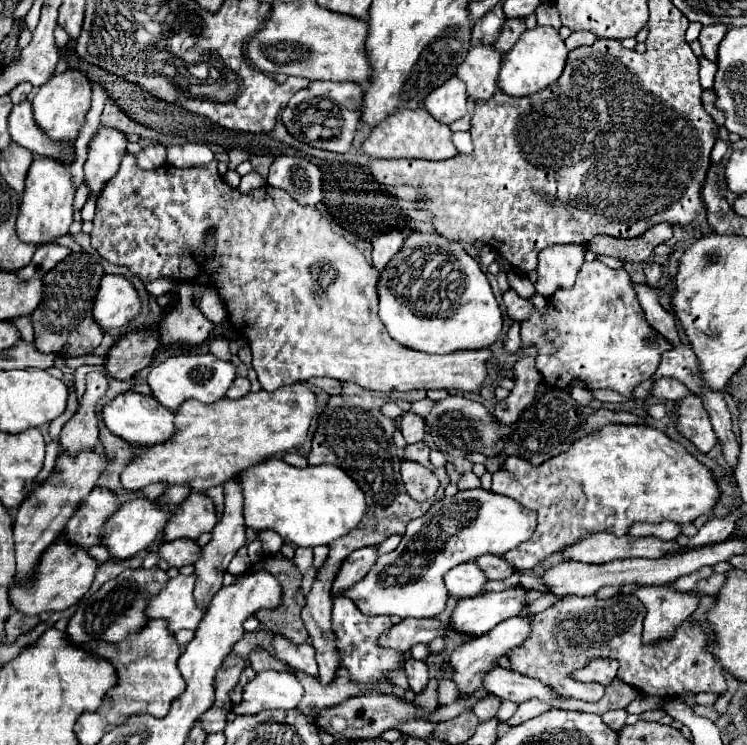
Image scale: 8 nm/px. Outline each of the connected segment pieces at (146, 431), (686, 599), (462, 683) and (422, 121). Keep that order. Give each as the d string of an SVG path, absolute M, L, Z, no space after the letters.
M137 392L119 394L103 408L103 422L107 424L107 428L133 446L155 446L171 440L171 436L175 436L173 420L175 420L175 414L171 410L163 408L153 396L145 396Z
M669 584L637 588L633 592L647 608L643 640L655 642L673 636L675 628L699 606L699 592L679 592Z
M525 614L525 616L513 616L513 618L509 618L509 620L503 620L503 622L497 624L491 632L487 632L487 634L475 638L475 640L465 642L465 644L461 644L461 646L455 648L455 652L451 654L449 662L451 662L453 668L455 668L453 680L457 682L461 696L475 692L475 690L479 688L479 684L485 680L487 672L491 672L491 668L497 668L497 666L499 666L499 664L497 664L499 658L507 656L513 648L521 646L521 644L529 638L529 634L531 634L531 630L533 630L533 616L535 616L535 614Z
M401 110L387 116L381 124L373 126L361 150L371 158L423 158L423 160L447 160L457 154L451 142L451 130L447 124L433 120L433 116L419 110Z

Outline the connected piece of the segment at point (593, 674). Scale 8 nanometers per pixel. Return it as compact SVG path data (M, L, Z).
M591 658L583 670L573 674L573 678L581 682L601 682L603 686L607 686L615 678L617 666L619 662L615 658Z

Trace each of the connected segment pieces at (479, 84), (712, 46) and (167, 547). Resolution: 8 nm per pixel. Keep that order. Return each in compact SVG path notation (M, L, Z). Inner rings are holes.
M473 46L465 58L465 62L459 66L457 76L467 84L467 94L471 100L487 100L491 98L499 86L499 70L503 62L503 52L499 52L495 46Z
M725 24L703 26L703 30L699 34L699 42L701 42L701 48L703 48L703 56L709 58L711 62L717 60L717 48L719 48L719 42L725 38L727 30L729 28Z
M179 538L179 540L161 540L159 542L159 556L171 566L171 568L181 568L187 564L195 564L199 558L199 546L193 540Z

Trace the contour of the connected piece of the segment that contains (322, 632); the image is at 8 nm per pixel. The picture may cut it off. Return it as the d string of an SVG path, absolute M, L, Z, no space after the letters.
M345 382L345 388L339 396L331 396L327 402L327 408L323 410L319 418L319 426L313 438L313 448L309 454L309 464L317 462L329 462L339 468L343 468L365 492L367 496L367 516L361 520L359 528L351 530L347 536L335 540L329 544L329 556L321 570L317 572L317 580L307 596L307 604L303 608L303 622L307 626L307 632L311 636L311 644L317 650L317 664L319 664L319 676L323 678L323 684L331 682L335 676L335 670L339 668L337 648L335 648L335 634L331 630L331 586L333 580L343 564L343 560L357 548L363 546L375 546L387 540L391 534L405 534L405 526L423 516L435 500L445 496L445 488L451 482L445 468L435 468L429 462L429 446L427 446L427 466L433 470L433 474L439 478L439 490L431 500L417 502L413 500L405 484L401 480L399 472L399 458L397 458L397 446L393 442L393 432L397 428L397 422L393 418L387 418L381 414L381 406L389 402L389 394L383 392L371 392L365 388L359 388L357 384Z

